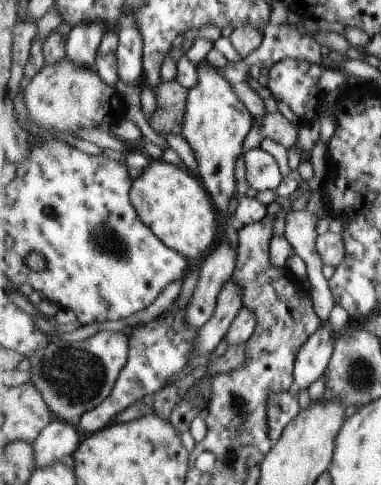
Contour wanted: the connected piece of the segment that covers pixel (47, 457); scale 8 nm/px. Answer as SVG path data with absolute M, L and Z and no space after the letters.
M55 418L34 440L35 467L47 468L59 460L68 460L79 450L85 435L78 426Z

